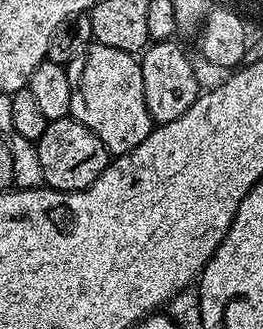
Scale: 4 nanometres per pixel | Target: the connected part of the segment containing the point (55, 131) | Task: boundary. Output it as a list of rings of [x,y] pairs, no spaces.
[[[51,119],[47,129],[43,129],[43,137],[36,141],[39,153],[40,168],[44,186],[52,187],[55,191],[82,191],[87,189],[111,162],[108,149],[83,125],[78,119]]]

